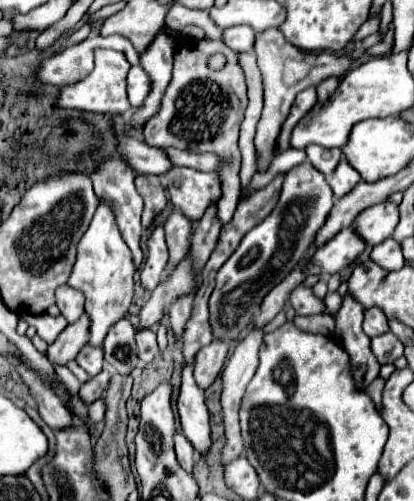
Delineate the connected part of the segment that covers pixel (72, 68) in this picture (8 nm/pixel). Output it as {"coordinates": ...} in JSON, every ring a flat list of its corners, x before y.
{"coordinates":[[90,36,80,44,68,46,64,52,54,54,50,58,46,58,40,64,40,78,44,82,44,78,50,78,50,84,54,86,68,86,68,84,76,84,80,80,84,80,84,76,88,76,88,72,92,72,94,66,94,50,96,48,114,48,114,46,124,46,124,56,128,58,128,62,134,66,138,64,138,54,134,50,134,46,124,38,124,36]]}

